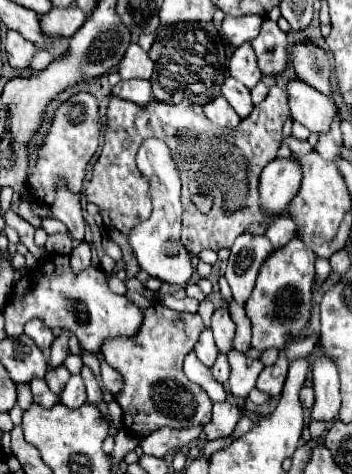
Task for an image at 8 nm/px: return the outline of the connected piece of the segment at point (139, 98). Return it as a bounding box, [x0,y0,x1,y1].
[113,79,153,105]

